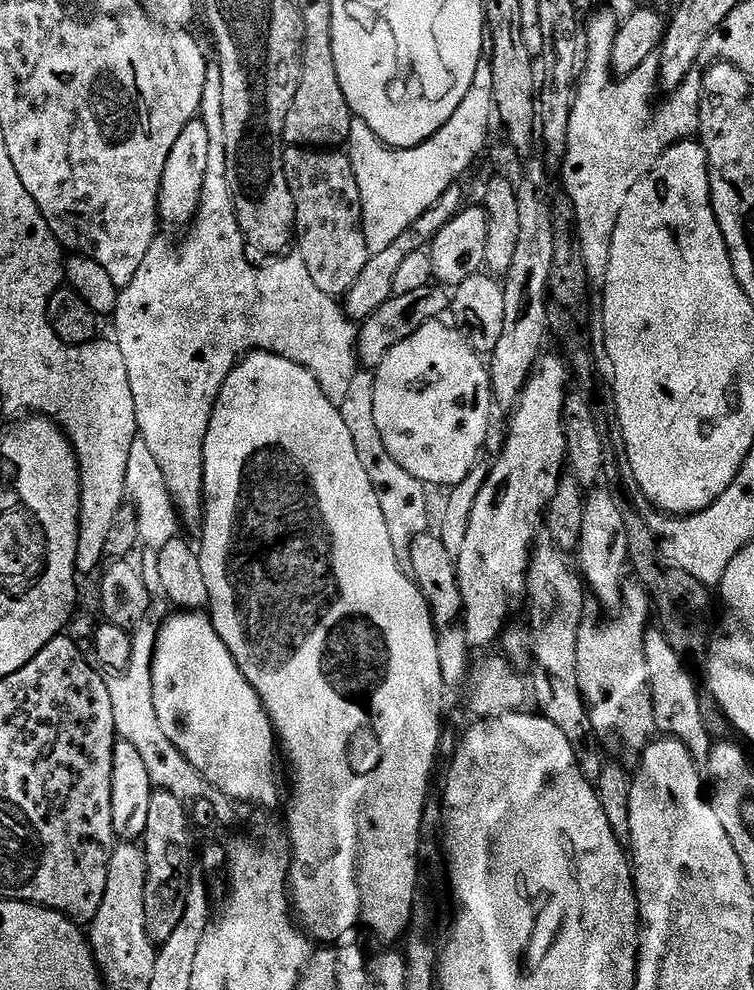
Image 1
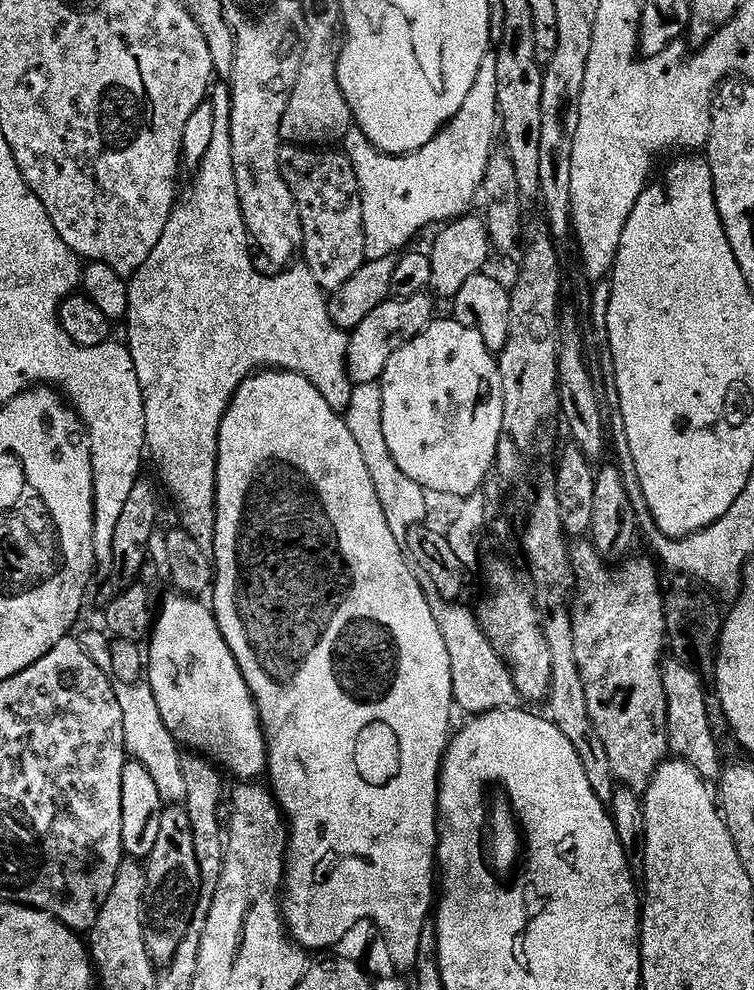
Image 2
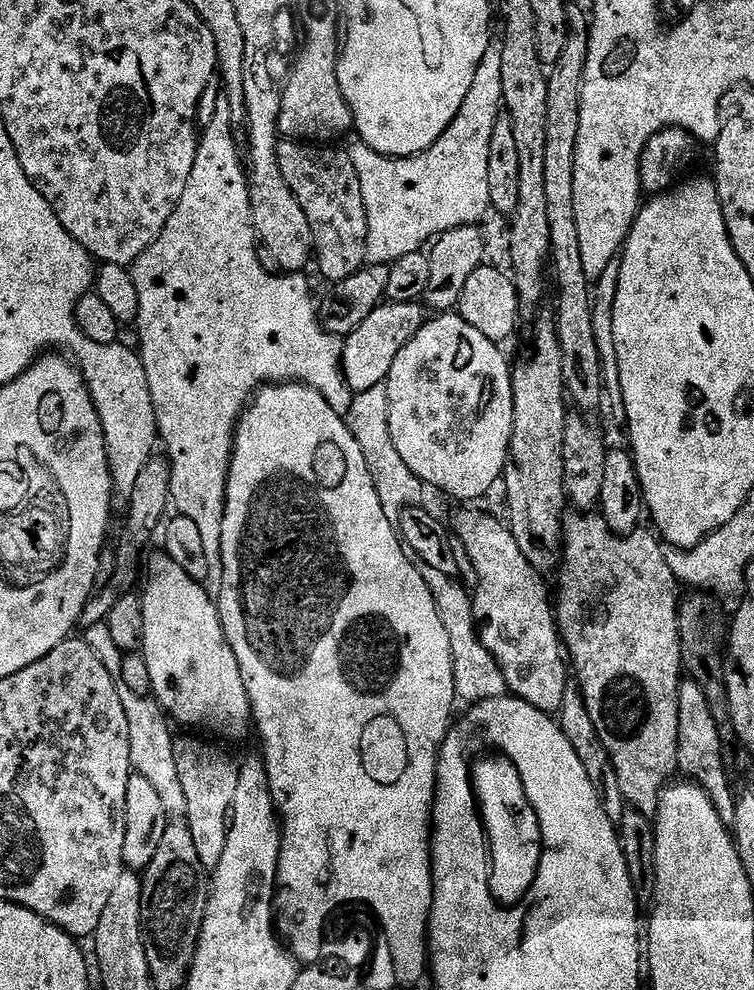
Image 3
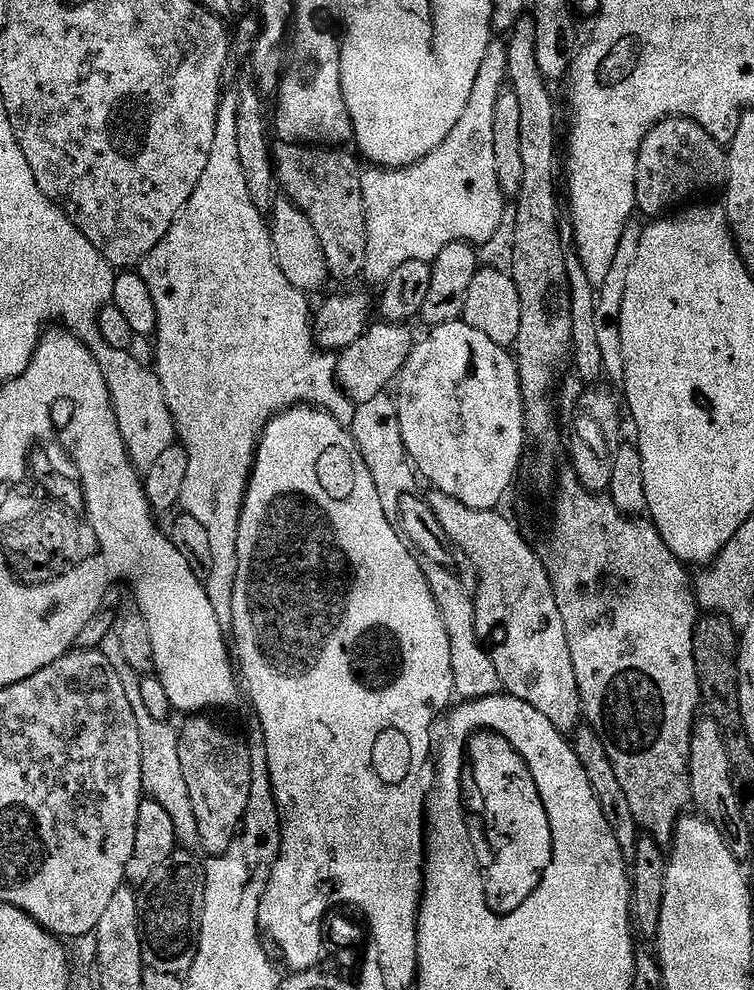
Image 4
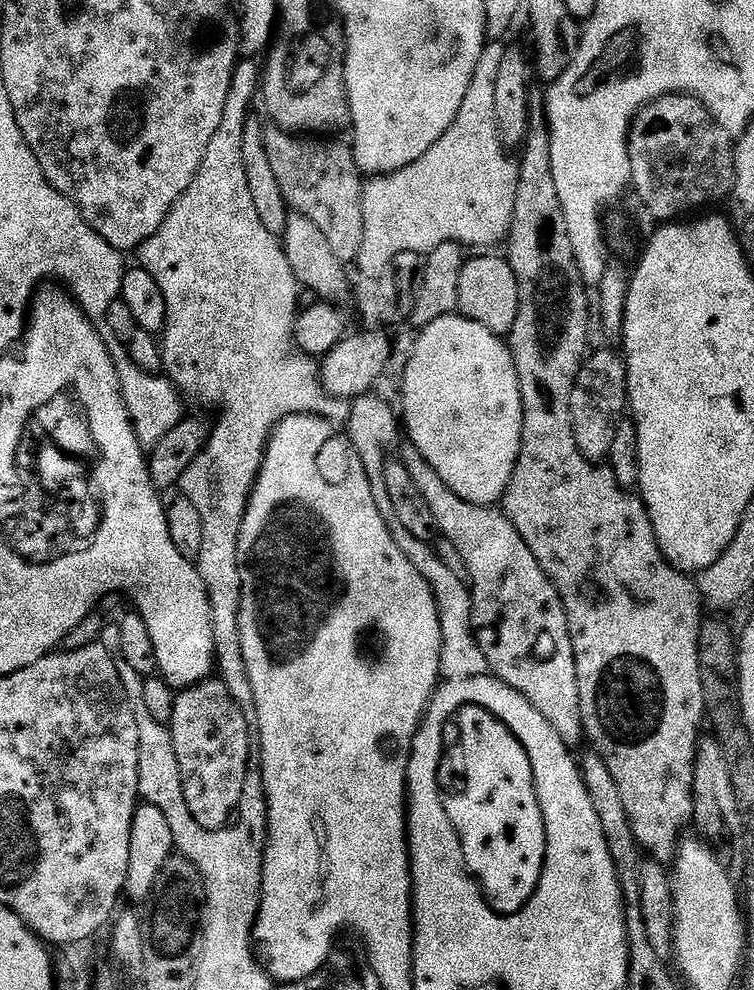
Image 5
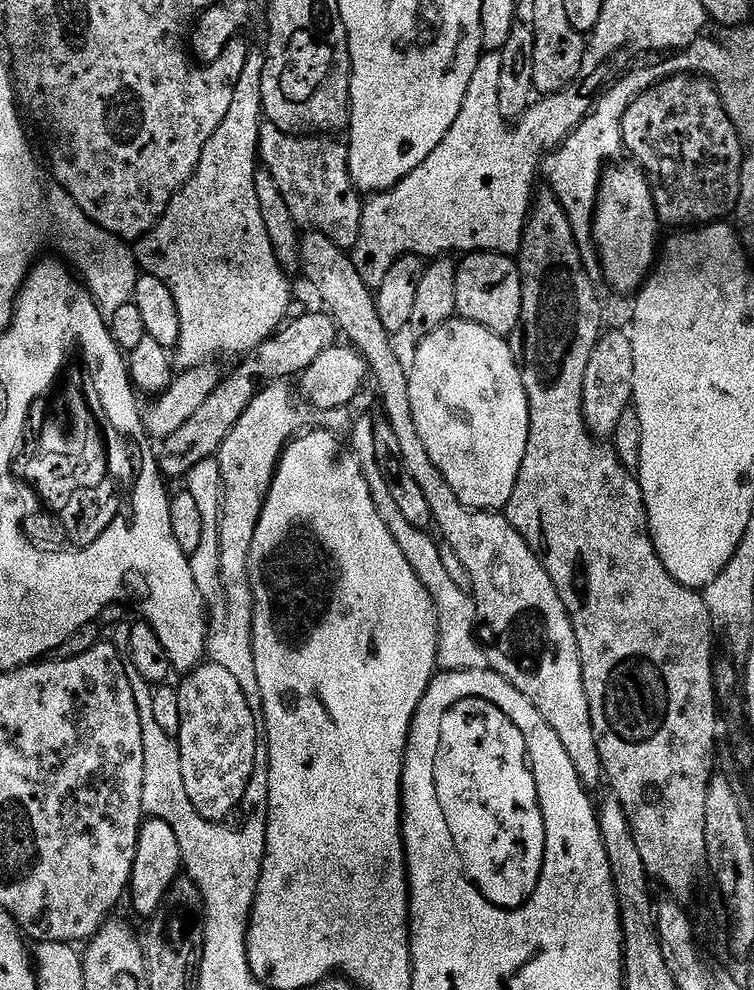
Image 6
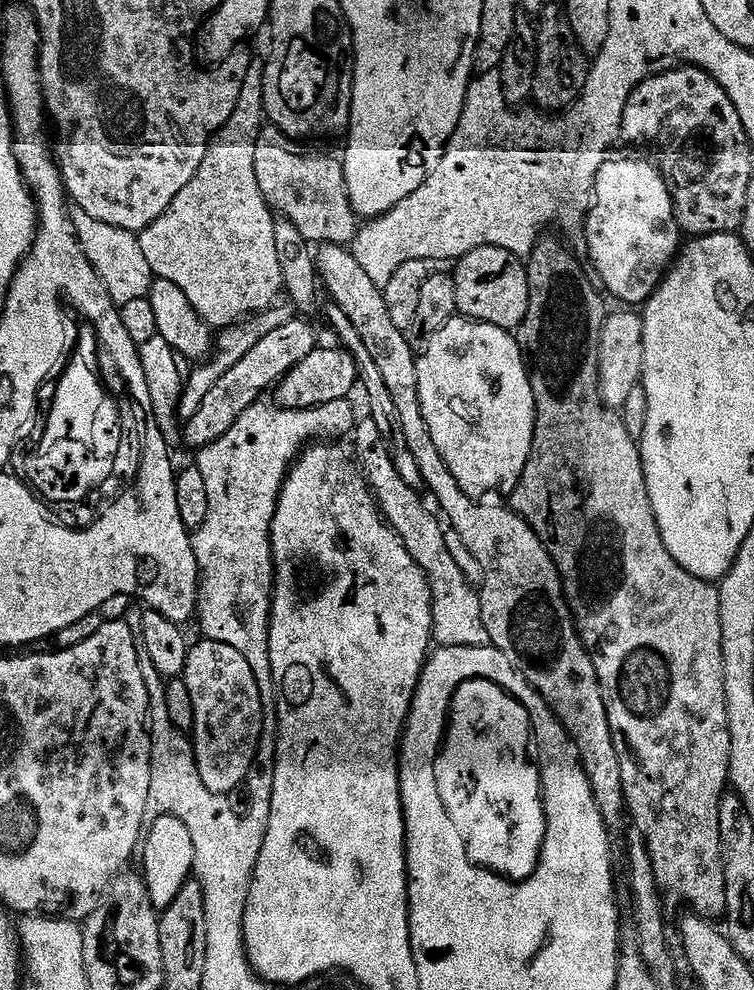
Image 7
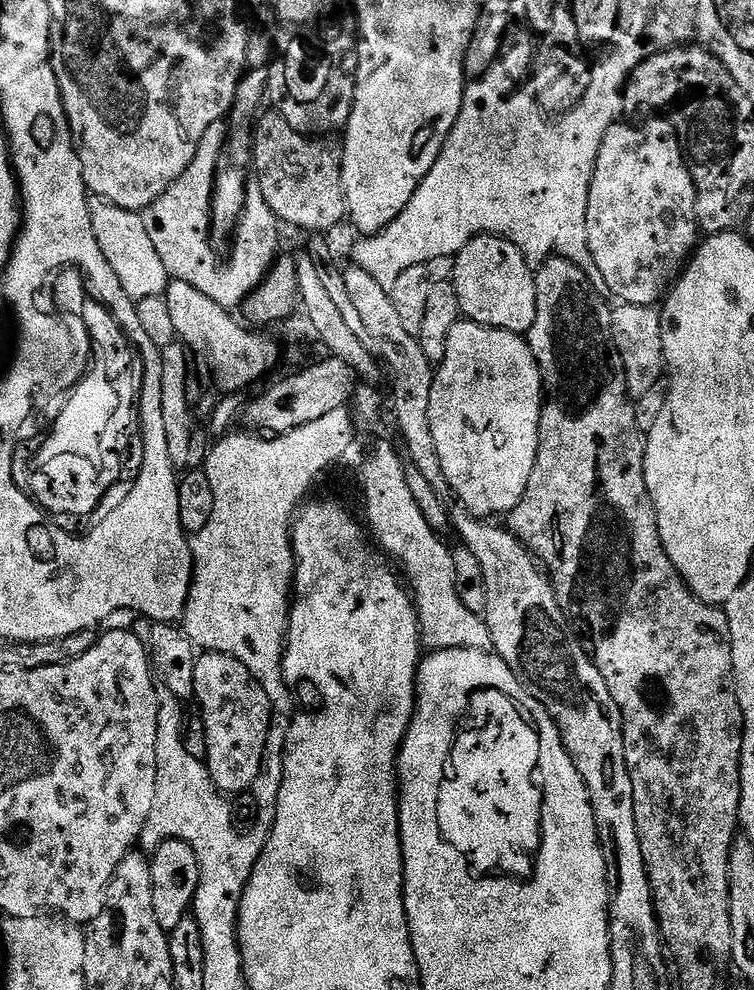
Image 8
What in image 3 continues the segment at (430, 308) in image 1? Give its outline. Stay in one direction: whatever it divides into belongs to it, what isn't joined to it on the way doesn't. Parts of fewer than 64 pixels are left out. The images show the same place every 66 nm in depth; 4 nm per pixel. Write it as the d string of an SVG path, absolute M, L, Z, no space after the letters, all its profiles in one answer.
M385 302L374 309L370 318L362 322L344 340L344 358L342 367L344 369L344 380L352 388L353 393L359 394L366 390L374 390L374 386L384 384L390 374L390 366L394 366L394 358L418 334L418 330L426 322L426 308L423 303L406 304L397 302Z

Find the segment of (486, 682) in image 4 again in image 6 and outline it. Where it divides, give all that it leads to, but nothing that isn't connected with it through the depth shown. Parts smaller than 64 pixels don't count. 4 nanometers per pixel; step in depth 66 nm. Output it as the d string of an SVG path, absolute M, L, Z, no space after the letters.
M408 524L408 532L392 532L394 542L398 542L398 550L406 554L410 566L418 574L418 578L426 586L436 608L436 666L440 672L465 672L485 667L486 652L476 641L476 615L475 599L448 573L444 565L444 556L440 553L441 545L428 537L429 533L423 528Z

